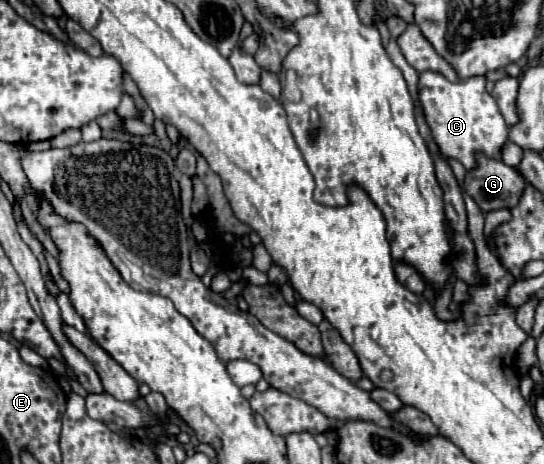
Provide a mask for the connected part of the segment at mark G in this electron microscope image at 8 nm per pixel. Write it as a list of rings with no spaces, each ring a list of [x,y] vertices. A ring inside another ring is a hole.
[[[478,153],[476,161],[478,167],[466,175],[464,187],[482,213],[516,207],[526,187],[524,177],[500,159],[488,159]]]

